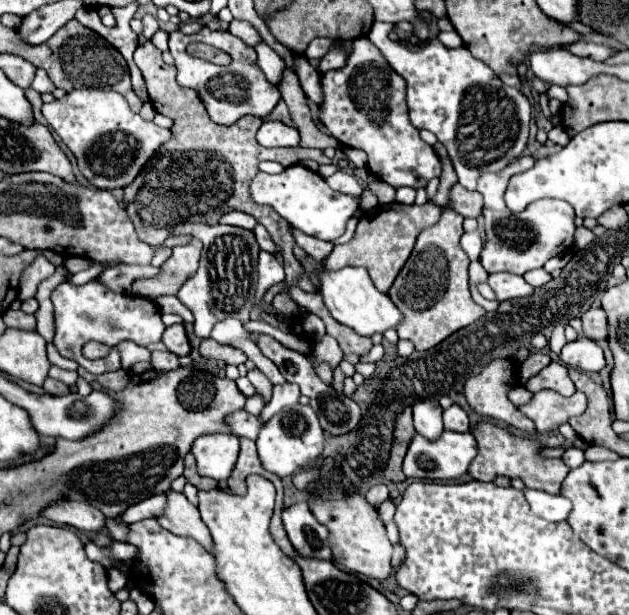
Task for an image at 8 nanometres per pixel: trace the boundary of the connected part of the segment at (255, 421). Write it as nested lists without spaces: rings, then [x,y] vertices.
[[[240,410],[240,412],[234,412],[234,414],[226,416],[226,422],[230,424],[232,434],[246,436],[250,440],[256,440],[260,428],[266,424],[266,422],[260,420],[260,416],[252,416],[246,410]]]

